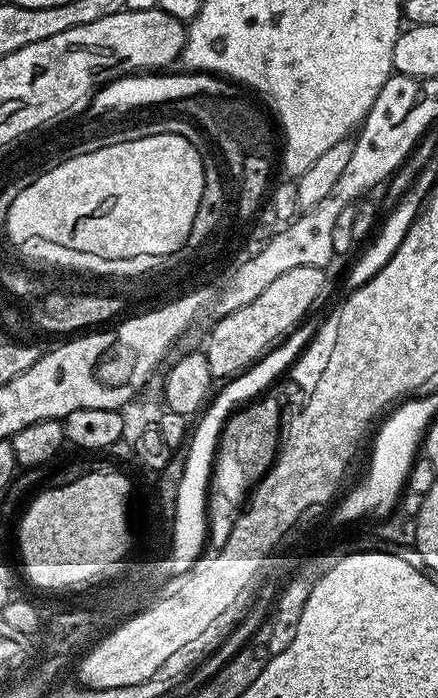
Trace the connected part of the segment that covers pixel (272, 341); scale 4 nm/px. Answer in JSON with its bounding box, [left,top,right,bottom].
[202,266,326,382]

